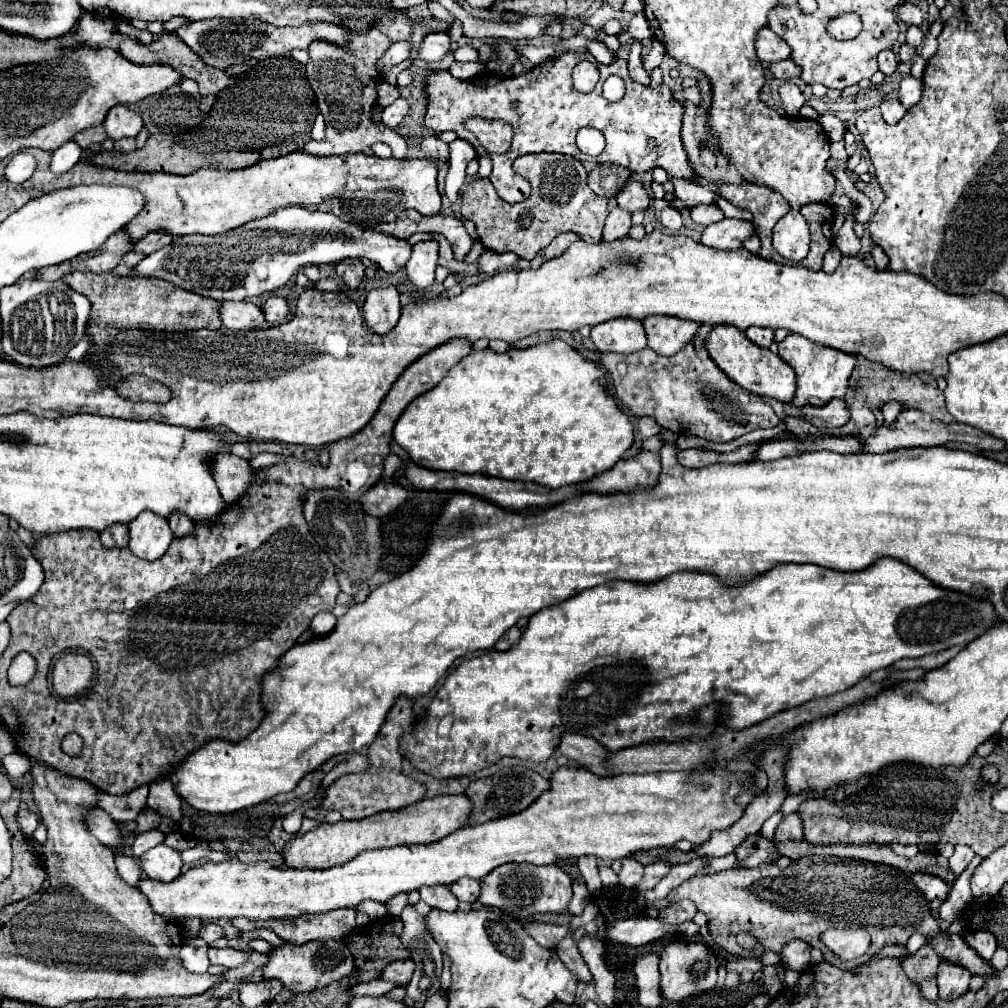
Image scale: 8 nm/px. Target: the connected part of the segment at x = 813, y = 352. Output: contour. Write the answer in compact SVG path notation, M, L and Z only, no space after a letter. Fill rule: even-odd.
M789 333L779 343L779 357L787 361L797 373L797 395L791 401L793 405L825 405L833 397L845 397L849 387L851 371L857 363L855 355L843 353L839 349L825 349L825 345L817 345L801 335Z

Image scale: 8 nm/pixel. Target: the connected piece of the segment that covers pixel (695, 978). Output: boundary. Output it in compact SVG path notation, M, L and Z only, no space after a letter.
M689 941L689 943L669 943L665 947L665 955L661 957L659 971L661 971L661 991L663 997L671 1003L685 1001L693 995L701 995L705 991L711 991L717 983L717 957L711 953L711 949L705 943Z

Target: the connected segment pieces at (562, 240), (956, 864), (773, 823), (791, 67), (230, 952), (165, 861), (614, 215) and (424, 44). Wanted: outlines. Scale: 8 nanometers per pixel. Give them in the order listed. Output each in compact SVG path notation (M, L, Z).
M559 233L559 235L541 251L541 257L543 257L543 259L557 257L557 255L561 255L571 243L575 243L575 241L579 241L579 239L581 239L581 235L577 235L577 233Z
M955 845L955 851L953 851L953 855L949 857L949 867L951 867L951 871L955 871L957 875L961 875L961 873L967 869L967 865L971 863L973 857L975 857L975 853L973 853L969 847L965 847L965 845Z
M777 811L775 815L771 815L771 817L769 817L769 819L763 823L763 835L765 835L765 839L769 839L769 841L773 839L775 827L779 825L779 821L781 821L781 819L783 819L783 815Z
M793 59L773 63L773 65L771 65L771 71L773 71L773 77L775 77L775 79L781 79L781 81L797 79L797 77L801 75L801 69L797 67L797 63L793 63Z
M211 949L209 951L209 961L211 965L225 965L229 969L233 967L243 967L245 963L249 963L249 949Z
M157 845L139 857L139 865L141 865L141 871L149 879L167 883L167 881L173 881L181 873L183 861L179 857L179 851L167 845Z
M611 209L609 217L603 227L603 241L615 241L617 237L629 235L631 229L631 215L623 209Z
M427 33L417 47L417 59L435 63L435 61L441 61L447 55L447 51L449 51L447 33Z

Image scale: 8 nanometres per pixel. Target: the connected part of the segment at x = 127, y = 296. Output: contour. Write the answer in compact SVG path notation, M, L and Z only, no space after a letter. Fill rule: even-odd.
M73 271L65 277L65 281L91 301L91 319L87 335L95 341L95 345L89 349L89 353L101 351L107 343L113 341L113 337L121 329L195 331L195 329L221 327L221 317L217 315L217 307L221 307L221 301L193 295L159 279L139 279L139 277L131 279L131 277L113 277L111 273L97 275L97 273Z

